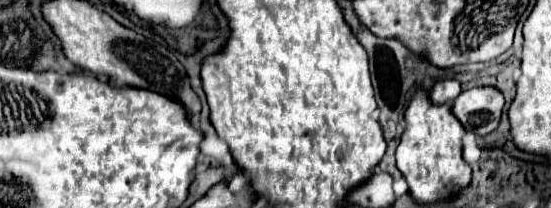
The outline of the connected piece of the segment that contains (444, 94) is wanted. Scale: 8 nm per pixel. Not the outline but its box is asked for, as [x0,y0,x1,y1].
[429,79,461,105]

